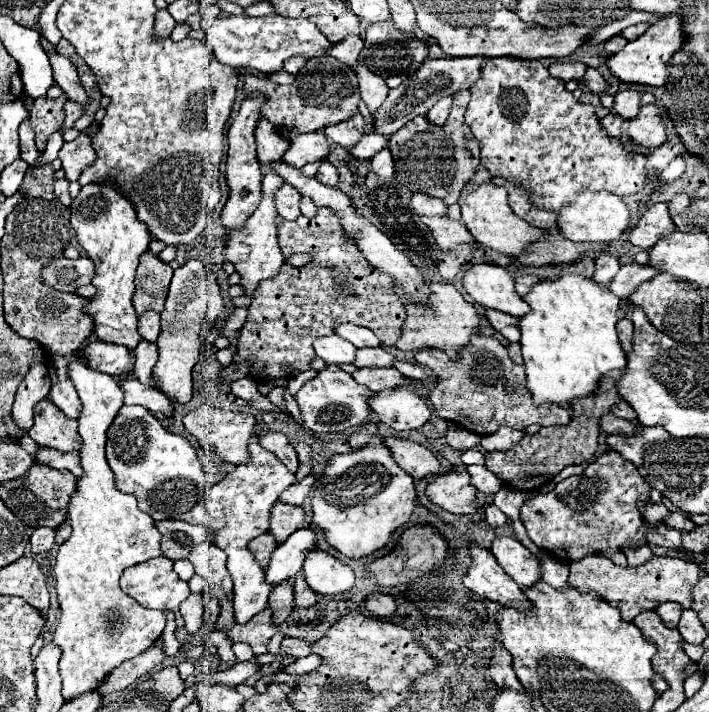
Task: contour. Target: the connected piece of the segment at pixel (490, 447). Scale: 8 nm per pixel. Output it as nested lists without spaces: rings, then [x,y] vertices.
[[[501,428],[495,434],[489,434],[481,440],[481,446],[487,452],[507,452],[511,450],[519,440],[523,438],[523,432],[511,430],[511,428]]]

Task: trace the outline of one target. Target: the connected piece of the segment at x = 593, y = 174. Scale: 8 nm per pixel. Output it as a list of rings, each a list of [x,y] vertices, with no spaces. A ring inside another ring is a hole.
[[[489,58],[485,62],[481,80],[473,84],[471,94],[473,96],[465,112],[465,120],[481,144],[481,164],[491,172],[491,176],[501,176],[511,184],[525,188],[533,206],[559,212],[563,206],[569,206],[585,188],[615,192],[615,180],[619,180],[619,196],[631,196],[645,186],[647,154],[631,152],[619,138],[609,136],[601,126],[595,108],[575,100],[575,96],[565,88],[565,82],[551,76],[539,60]]]

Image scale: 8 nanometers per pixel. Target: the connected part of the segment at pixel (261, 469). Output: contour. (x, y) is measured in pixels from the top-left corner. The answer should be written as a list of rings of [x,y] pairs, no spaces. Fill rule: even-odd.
[[[253,436],[249,440],[249,452],[251,462],[241,464],[233,472],[229,472],[221,482],[217,482],[209,490],[205,500],[207,520],[213,530],[213,544],[227,554],[227,570],[235,584],[233,586],[235,620],[239,624],[245,624],[255,614],[259,614],[265,608],[267,596],[271,592],[271,584],[265,580],[265,568],[255,560],[247,544],[249,540],[269,532],[273,504],[277,502],[279,494],[295,482],[295,474],[289,472],[271,452],[265,452],[265,448],[259,446],[259,436]]]

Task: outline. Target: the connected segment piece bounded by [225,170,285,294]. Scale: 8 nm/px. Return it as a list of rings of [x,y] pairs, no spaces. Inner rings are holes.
[[[269,170],[265,176],[263,176],[263,198],[261,198],[261,204],[257,206],[257,210],[245,220],[243,228],[239,230],[231,230],[227,234],[227,242],[225,242],[225,258],[235,266],[235,270],[241,274],[241,286],[245,288],[247,294],[251,294],[257,284],[261,280],[267,280],[267,278],[273,278],[277,276],[281,264],[285,262],[283,258],[283,252],[279,248],[279,242],[277,242],[277,224],[275,224],[275,218],[279,216],[277,214],[277,208],[275,208],[275,192],[285,184],[285,180]]]

